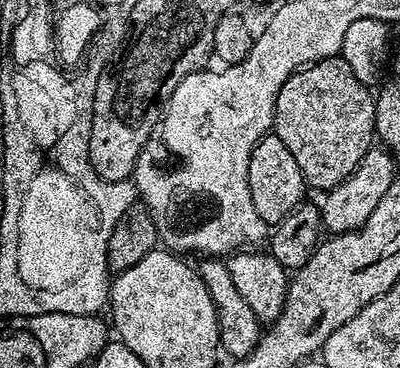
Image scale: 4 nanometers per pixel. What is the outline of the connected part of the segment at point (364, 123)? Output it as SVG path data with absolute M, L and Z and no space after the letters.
M340 56L322 58L316 62L310 62L304 68L296 70L285 78L283 88L279 88L279 96L275 100L275 112L273 113L272 133L287 144L287 152L295 156L295 164L299 164L299 172L305 178L310 187L313 186L320 192L333 190L355 168L359 168L359 160L367 156L367 152L374 149L375 131L377 129L377 103L370 87L364 86L351 72L347 60Z

